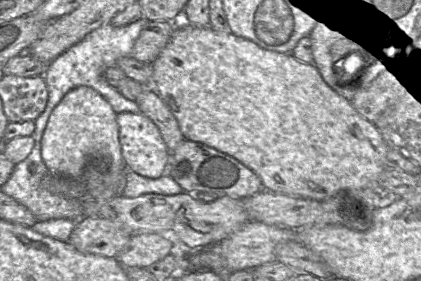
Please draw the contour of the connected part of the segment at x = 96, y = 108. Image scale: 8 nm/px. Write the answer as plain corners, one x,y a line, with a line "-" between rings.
88,86
68,91
53,109
41,142
41,157
50,173
80,178
91,160
100,158
113,172
126,172
122,156
117,113
100,93

